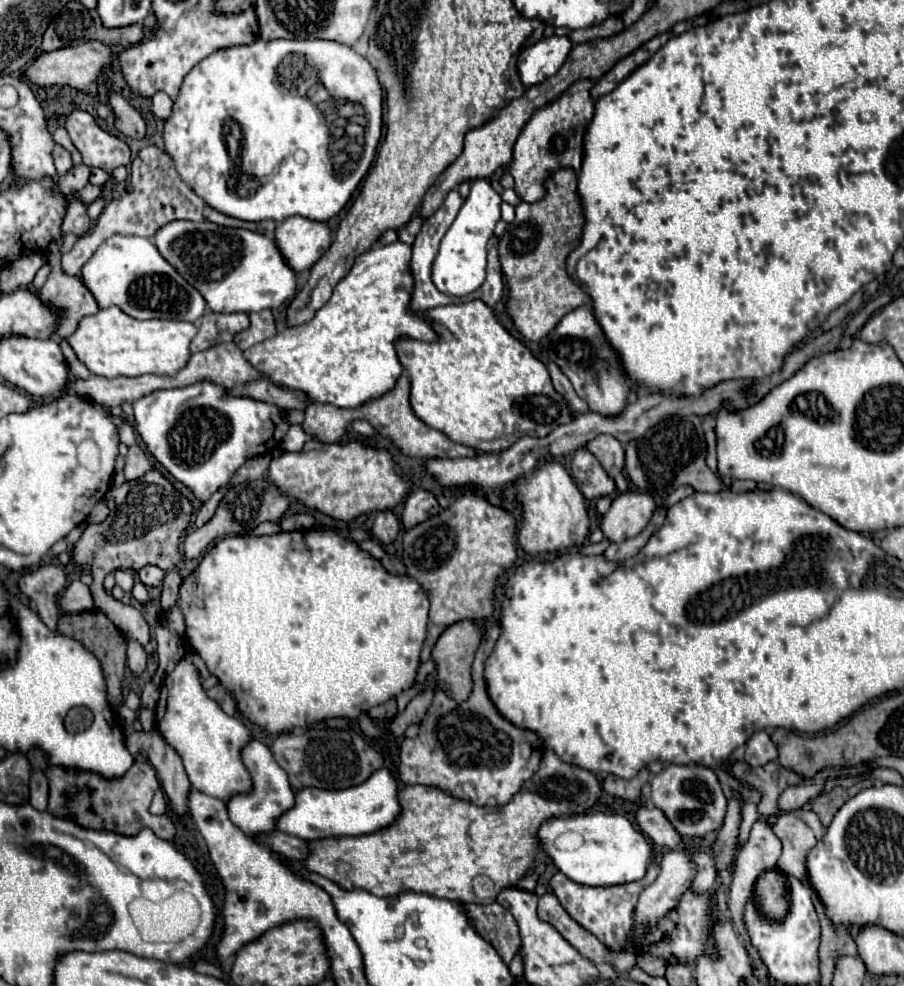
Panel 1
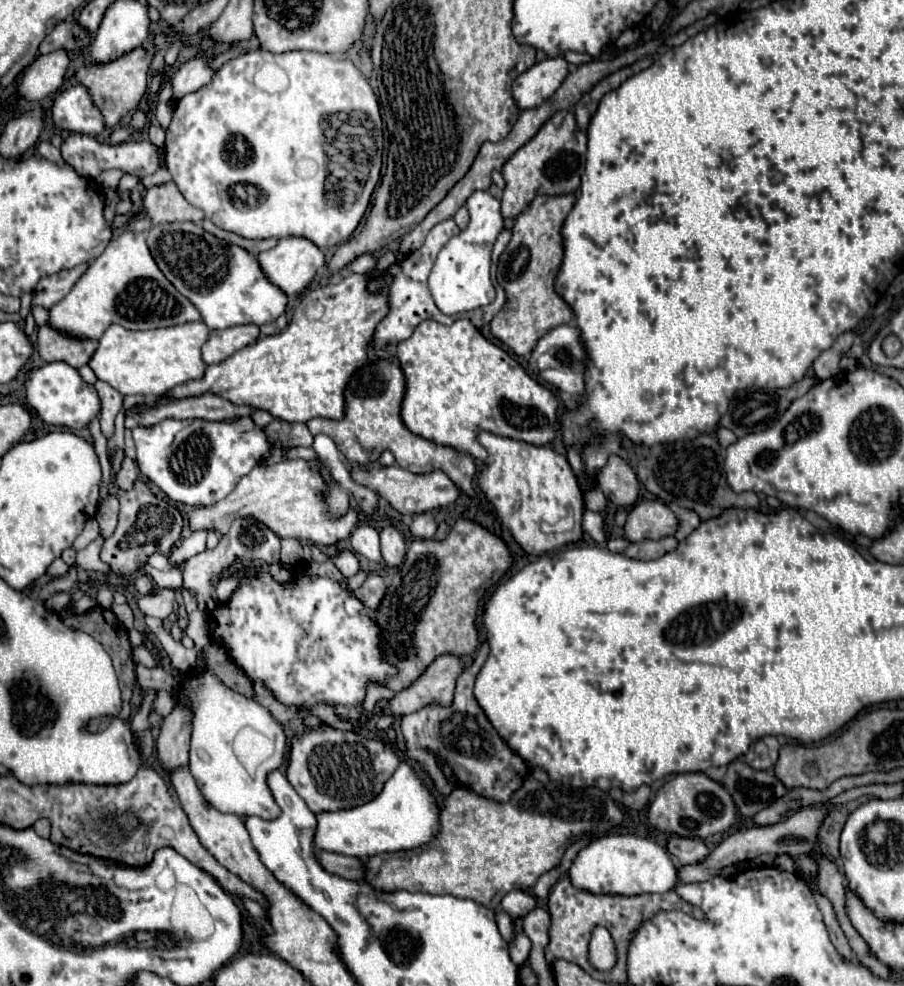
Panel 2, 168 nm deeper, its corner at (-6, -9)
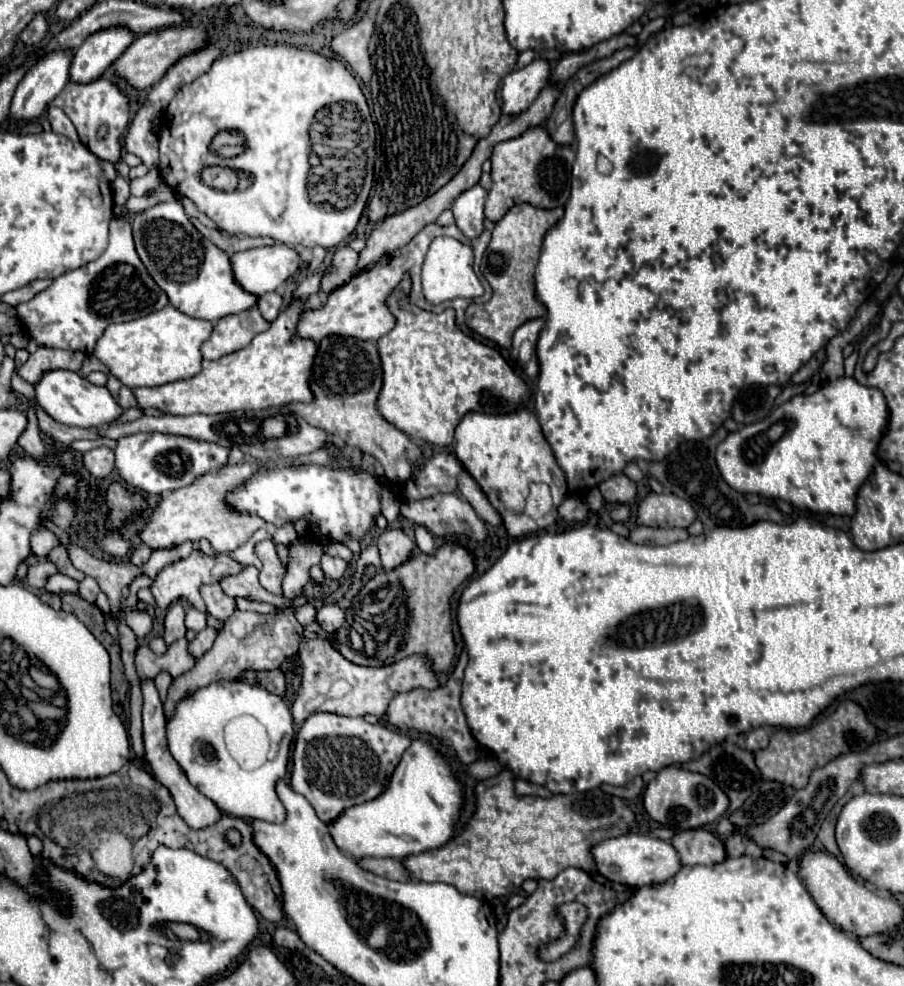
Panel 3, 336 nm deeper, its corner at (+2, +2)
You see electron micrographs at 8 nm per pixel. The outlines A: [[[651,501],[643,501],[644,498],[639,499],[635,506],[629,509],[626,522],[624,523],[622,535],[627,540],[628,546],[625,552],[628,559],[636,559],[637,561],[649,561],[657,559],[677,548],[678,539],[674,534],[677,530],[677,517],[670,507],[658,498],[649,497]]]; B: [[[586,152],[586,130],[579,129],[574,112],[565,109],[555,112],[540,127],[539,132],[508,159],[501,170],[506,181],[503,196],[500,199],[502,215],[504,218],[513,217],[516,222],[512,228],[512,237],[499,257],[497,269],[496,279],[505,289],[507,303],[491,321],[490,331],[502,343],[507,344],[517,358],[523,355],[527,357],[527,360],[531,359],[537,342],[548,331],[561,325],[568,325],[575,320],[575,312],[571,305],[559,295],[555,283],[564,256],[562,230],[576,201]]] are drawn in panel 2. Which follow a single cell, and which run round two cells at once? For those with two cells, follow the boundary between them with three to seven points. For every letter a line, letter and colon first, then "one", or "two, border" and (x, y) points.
A: two, border (673, 536), (668, 535), (628, 543)
B: two, border (576, 194), (572, 192), (565, 194), (538, 194), (515, 218)

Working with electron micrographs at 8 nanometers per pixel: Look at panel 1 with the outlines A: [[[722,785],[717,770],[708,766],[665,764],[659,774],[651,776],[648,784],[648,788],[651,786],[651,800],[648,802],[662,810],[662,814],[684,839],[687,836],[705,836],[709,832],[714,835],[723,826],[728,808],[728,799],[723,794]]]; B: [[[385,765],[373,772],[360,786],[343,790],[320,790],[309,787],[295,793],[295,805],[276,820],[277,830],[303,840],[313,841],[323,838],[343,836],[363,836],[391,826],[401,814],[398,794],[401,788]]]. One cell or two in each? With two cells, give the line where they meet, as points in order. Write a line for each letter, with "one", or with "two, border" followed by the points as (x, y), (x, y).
A: one
B: one

